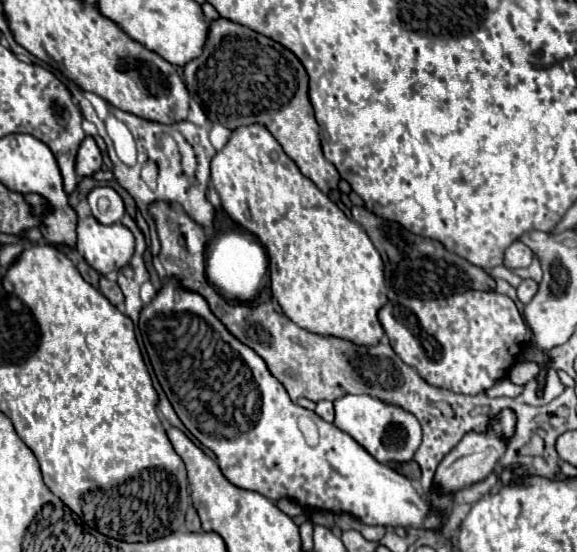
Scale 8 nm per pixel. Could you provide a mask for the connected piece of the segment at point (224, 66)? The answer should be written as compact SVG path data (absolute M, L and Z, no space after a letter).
M217 17L215 21L209 23L209 33L207 33L207 43L205 49L199 57L191 59L183 67L183 79L191 95L195 95L209 117L209 121L225 125L227 129L235 131L241 125L265 125L269 133L279 141L287 157L291 157L299 171L311 179L323 193L329 193L331 189L337 187L339 183L339 173L333 163L329 163L321 151L321 141L319 141L319 125L313 117L313 107L307 97L307 73L299 59L279 45L277 41L255 33L249 27L243 27L239 23L233 23L225 17Z

